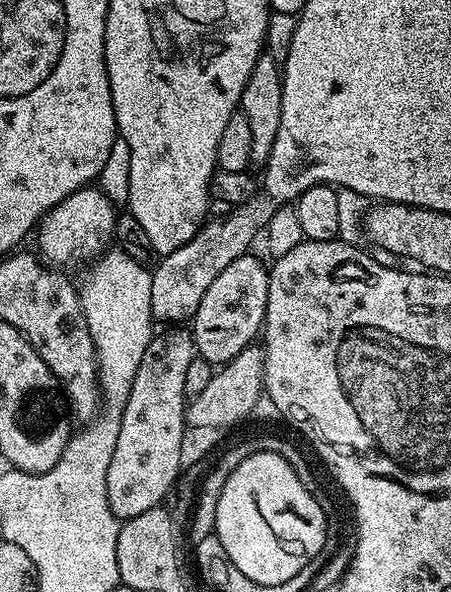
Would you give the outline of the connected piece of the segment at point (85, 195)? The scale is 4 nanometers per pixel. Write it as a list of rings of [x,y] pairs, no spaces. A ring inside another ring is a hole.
[[[96,186],[79,188],[74,194],[58,202],[58,206],[44,215],[34,232],[34,240],[36,236],[36,244],[40,247],[40,259],[49,266],[64,266],[60,264],[72,264],[91,252],[99,253],[107,249],[108,239],[113,239],[116,231],[118,210],[115,207],[117,205],[112,197]]]

